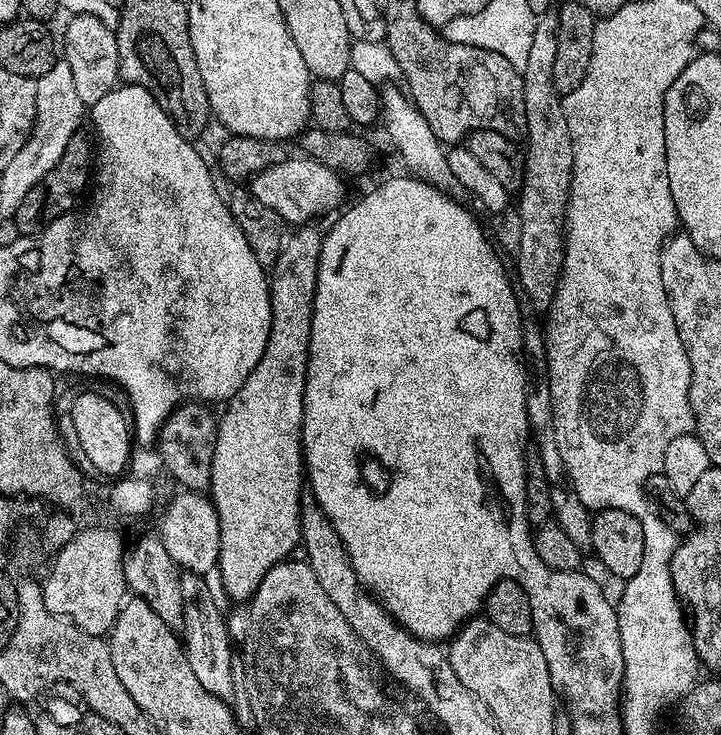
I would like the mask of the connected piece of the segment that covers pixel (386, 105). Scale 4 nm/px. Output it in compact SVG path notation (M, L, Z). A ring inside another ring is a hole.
M385 87L382 92L382 125L388 131L388 136L392 139L394 147L400 151L400 156L404 159L404 164L413 177L419 178L425 184L437 188L442 194L452 197L454 200L463 201L466 193L464 187L454 178L454 173L450 171L448 165L448 154L445 145L441 144L434 130L430 130L430 122L422 118L420 111L405 96L403 91L396 88Z

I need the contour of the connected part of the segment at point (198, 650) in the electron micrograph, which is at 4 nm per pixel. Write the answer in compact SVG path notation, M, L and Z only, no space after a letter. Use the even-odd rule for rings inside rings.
M184 572L180 578L182 598L184 599L184 623L182 625L182 643L184 653L194 670L198 682L205 690L210 690L220 700L231 701L238 692L238 676L232 673L232 640L228 637L228 624L208 589L203 575Z

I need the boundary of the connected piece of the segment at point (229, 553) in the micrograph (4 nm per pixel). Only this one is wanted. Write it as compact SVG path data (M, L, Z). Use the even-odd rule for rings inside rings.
M300 226L300 227L297 227L297 228L296 228L296 229L295 229L295 231L293 231L293 232L296 232L296 233L294 233L294 234L293 234L293 236L292 236L292 233L291 233L291 235L289 235L289 236L288 236L288 237L287 237L287 239L285 239L285 242L284 242L284 248L283 248L283 250L282 250L282 251L281 251L281 252L280 252L280 253L279 253L279 254L278 254L278 258L277 258L277 259L276 259L276 263L275 263L275 264L273 264L273 265L271 265L271 268L270 268L270 287L269 287L269 289L268 289L268 293L269 293L269 294L270 294L270 306L271 306L271 307L272 307L272 321L271 321L271 322L270 322L270 338L269 338L269 339L268 339L268 341L267 341L267 342L266 342L266 350L265 350L265 351L264 351L264 353L263 353L263 354L262 354L262 358L261 358L261 359L260 359L260 361L259 361L259 362L258 362L258 366L254 366L254 370L250 370L250 378L246 378L246 382L242 382L242 390L238 390L238 394L234 394L234 395L233 395L233 396L232 396L232 399L231 399L231 400L229 400L229 401L227 401L227 404L226 404L226 407L225 407L225 408L228 408L228 409L226 409L226 410L225 410L225 412L224 412L224 417L223 417L223 416L222 416L222 415L221 415L221 416L220 416L220 417L219 417L219 420L218 420L218 423L217 423L217 425L216 425L216 445L215 445L215 446L214 446L214 454L213 454L213 455L212 455L212 469L211 469L211 470L210 470L210 482L209 482L209 483L208 483L208 488L209 488L209 489L210 489L210 499L211 499L211 501L212 501L212 504L213 504L213 506L214 506L214 507L216 507L216 513L217 513L217 514L218 514L218 526L219 526L219 527L220 527L220 549L219 549L219 550L218 550L218 562L217 562L217 563L216 563L216 568L217 568L217 569L218 569L218 573L219 573L219 572L220 572L220 584L221 584L221 586L222 586L222 587L224 587L224 592L225 592L225 594L226 594L226 595L228 595L228 596L229 596L229 598L230 598L230 599L232 599L232 600L244 600L244 601L243 601L243 602L248 602L248 601L251 601L251 599L252 599L252 596L253 596L253 595L254 595L254 593L256 593L256 591L257 591L257 590L258 590L258 586L259 586L259 585L260 585L260 583L261 583L261 582L262 582L262 578L263 578L263 577L264 577L264 576L265 576L265 574L266 574L266 573L268 573L268 572L269 572L269 570L270 570L270 569L272 569L272 568L274 568L274 567L276 567L276 565L278 565L278 564L281 564L281 562L282 562L282 561L284 561L284 560L286 560L286 559L289 559L289 557L291 557L291 556L292 556L292 555L293 555L293 553L295 553L295 552L292 552L292 551L294 551L294 550L295 550L295 548L296 548L296 551L297 551L297 548L298 548L298 545L299 545L299 544L300 544L300 514L301 514L301 511L302 511L302 499L301 499L301 500L300 500L300 480L301 480L301 484L302 484L302 475L303 475L303 474L304 474L304 473L305 473L305 470L306 470L306 469L305 469L305 466L304 466L304 453L303 453L303 451L302 451L302 445L301 445L301 442L300 442L300 435L301 435L301 434L302 434L302 422L303 422L303 421L304 421L304 387L305 387L305 386L306 386L306 370L307 370L307 369L308 369L308 351L309 351L309 350L310 350L310 326L311 326L311 325L312 325L312 319L313 319L313 318L314 318L314 291L312 291L312 290L315 290L315 289L316 289L316 287L317 287L317 286L318 286L318 264L319 264L319 262L320 262L320 243L321 243L321 241L322 241L322 232L321 232L321 229L319 229L319 230L318 230L318 229L316 229L316 228L312 228L312 227L316 227L316 226ZM296 284L308 284L308 288L309 288L309 289L312 289L312 290L306 290L306 292L304 292L304 293L302 293L302 294L301 294L301 296L300 296L300 297L296 297Z

